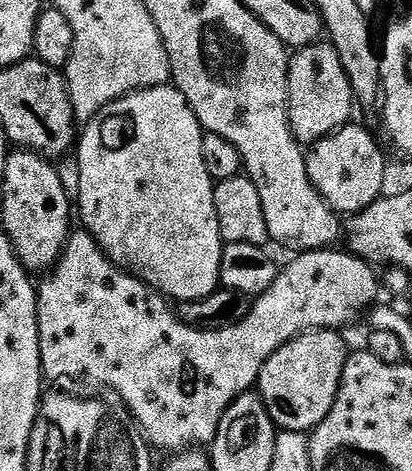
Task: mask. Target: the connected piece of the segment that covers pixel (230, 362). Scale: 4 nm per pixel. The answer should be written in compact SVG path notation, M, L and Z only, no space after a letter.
M78 229L71 234L66 241L66 248L62 251L62 256L58 258L58 262L50 268L46 279L43 283L37 284L38 289L38 324L40 325L40 349L42 350L42 374L47 380L50 379L54 383L59 383L61 390L66 393L73 392L74 383L79 383L86 393L102 393L105 387L111 387L115 391L117 398L130 410L139 427L142 428L147 443L151 448L158 447L165 453L177 453L179 451L188 451L191 449L202 449L207 445L213 444L220 421L224 417L224 413L233 405L234 400L240 396L247 394L257 384L260 373L264 369L264 365L268 361L268 357L272 357L272 353L276 353L276 349L280 349L288 341L292 341L297 335L305 335L307 331L320 331L323 329L343 329L349 323L354 323L358 318L365 316L379 302L378 299L378 283L380 287L380 275L377 275L375 268L367 263L365 259L358 258L357 255L349 250L343 249L323 249L320 251L303 251L295 254L294 259L287 267L283 266L279 270L276 281L265 291L263 295L257 296L250 304L250 311L244 317L244 321L240 321L231 327L225 327L219 331L201 331L198 327L189 327L187 323L183 323L178 317L178 312L172 306L171 300L166 296L155 291L154 288L147 285L143 279L138 279L135 275L130 275L127 271L116 266L111 259L108 258L106 252L98 246L98 243L89 231Z

